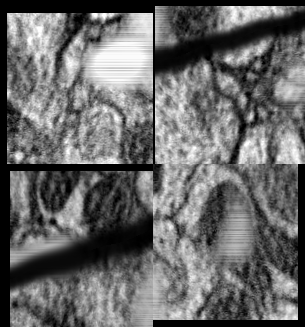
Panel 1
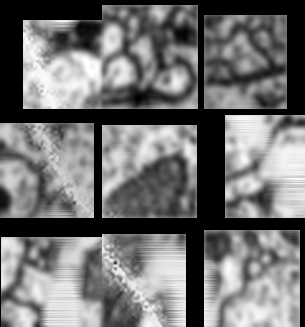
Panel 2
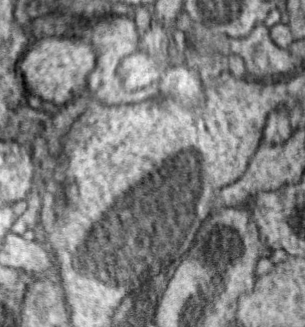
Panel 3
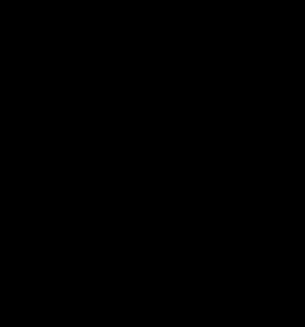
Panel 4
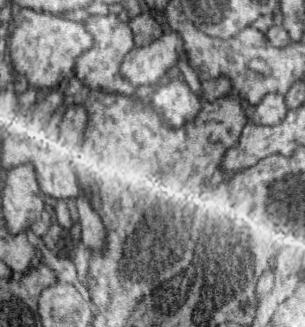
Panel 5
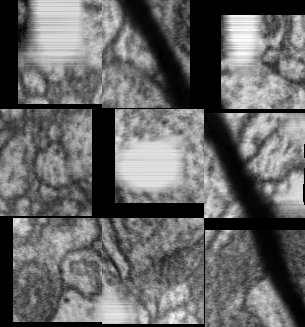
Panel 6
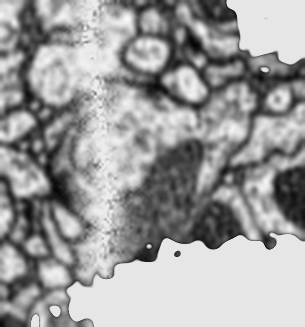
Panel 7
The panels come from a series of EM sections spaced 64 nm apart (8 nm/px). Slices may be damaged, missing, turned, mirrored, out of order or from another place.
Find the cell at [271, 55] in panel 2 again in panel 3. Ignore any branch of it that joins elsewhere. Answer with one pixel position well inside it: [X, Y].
[299, 50]

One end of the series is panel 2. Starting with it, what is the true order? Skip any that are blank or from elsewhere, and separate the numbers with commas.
2, 3, 7, 5, 1, 6

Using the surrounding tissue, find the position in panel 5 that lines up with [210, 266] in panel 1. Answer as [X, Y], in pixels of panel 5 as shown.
[245, 299]

